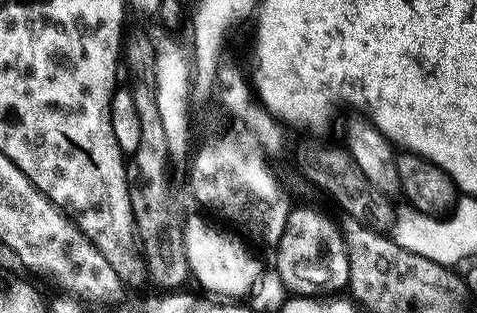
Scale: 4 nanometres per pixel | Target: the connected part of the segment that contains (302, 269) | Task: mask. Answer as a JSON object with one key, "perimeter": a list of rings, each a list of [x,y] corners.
{"perimeter":[[[294,204],[287,215],[287,227],[283,231],[281,244],[276,246],[277,267],[275,273],[281,277],[286,290],[302,297],[337,295],[349,284],[349,249],[345,246],[345,234],[340,224],[336,225],[327,214],[313,205]]]}

